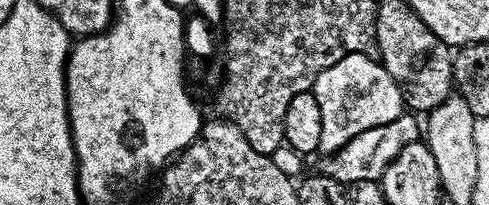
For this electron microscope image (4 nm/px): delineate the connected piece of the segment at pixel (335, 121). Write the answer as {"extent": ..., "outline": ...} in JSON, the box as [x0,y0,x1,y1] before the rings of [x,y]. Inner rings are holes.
{"extent":[311,54,405,152],"outline":[[[348,54],[342,60],[330,64],[318,76],[311,92],[316,95],[321,112],[321,142],[319,149],[335,152],[345,146],[358,132],[366,128],[378,128],[378,124],[390,124],[399,114],[405,113],[404,98],[398,84],[375,58],[364,54]]]}

